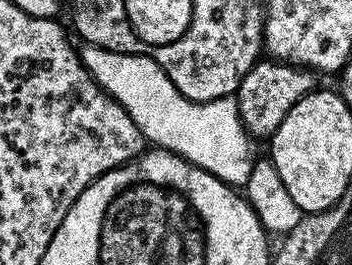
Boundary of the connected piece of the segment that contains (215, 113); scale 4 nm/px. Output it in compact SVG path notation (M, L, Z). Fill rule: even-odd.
M114 48L81 49L82 64L90 72L90 77L98 83L109 96L136 122L142 131L143 141L152 143L159 149L182 156L188 162L208 170L216 178L231 186L245 186L252 175L256 159L255 141L244 130L238 113L238 101L234 96L219 100L209 100L203 104L184 98L180 90L167 78L149 54L129 56Z

